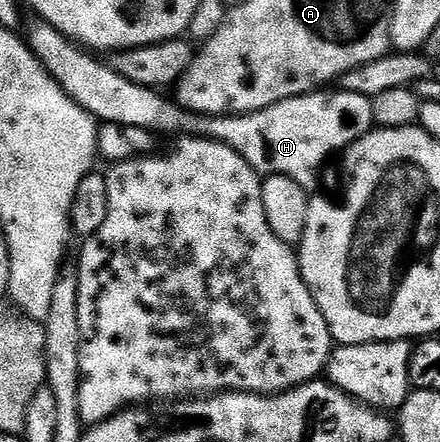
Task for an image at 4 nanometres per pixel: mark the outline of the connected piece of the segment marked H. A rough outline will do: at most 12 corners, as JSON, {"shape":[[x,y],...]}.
{"shape":[[41,20],[28,45],[99,123],[227,142],[308,192],[375,129],[341,88],[193,114]]}

